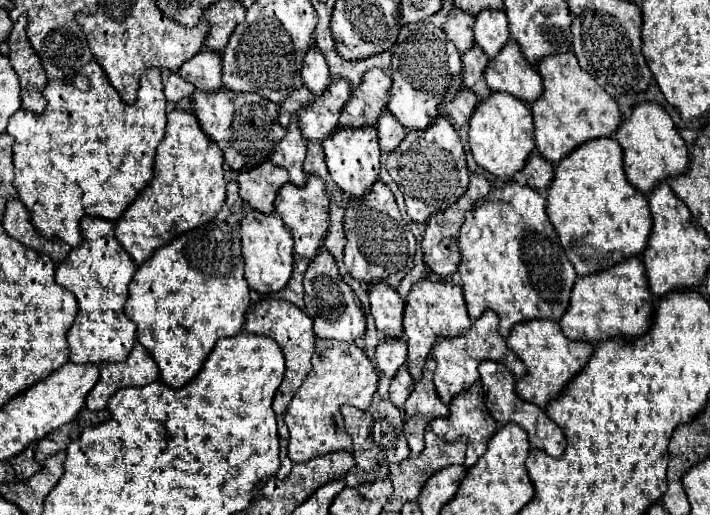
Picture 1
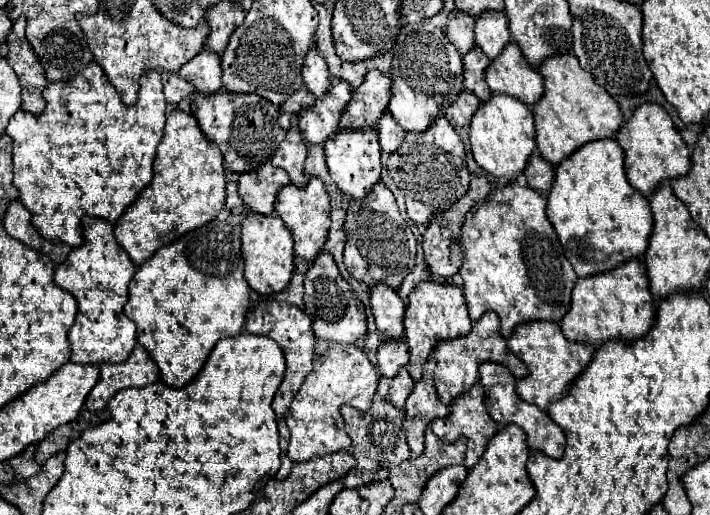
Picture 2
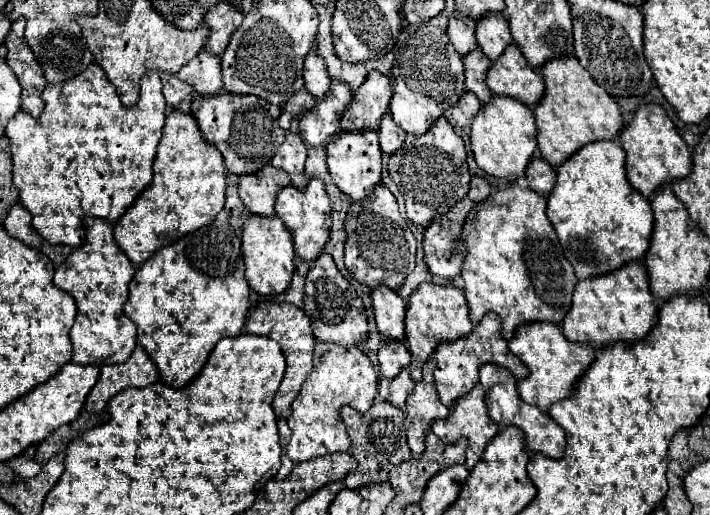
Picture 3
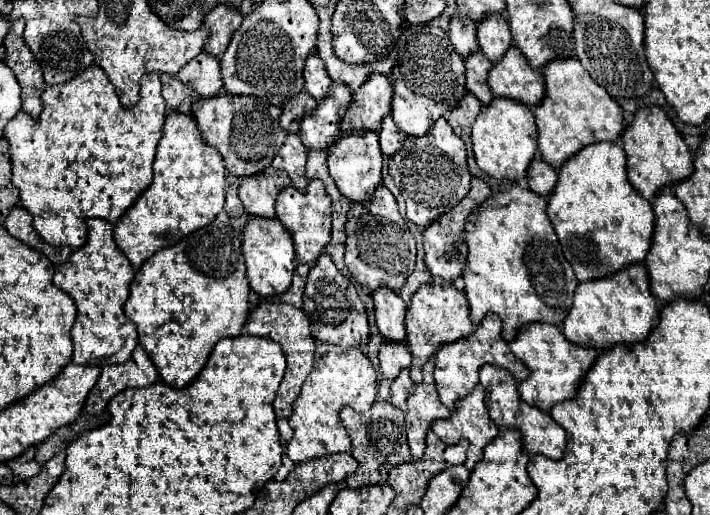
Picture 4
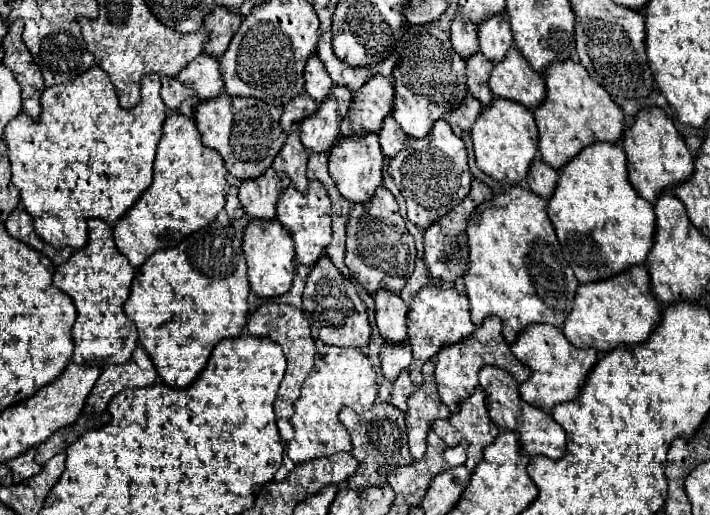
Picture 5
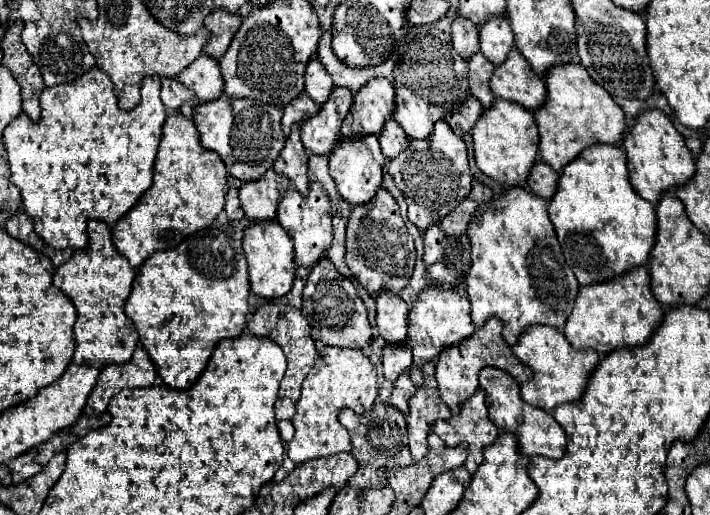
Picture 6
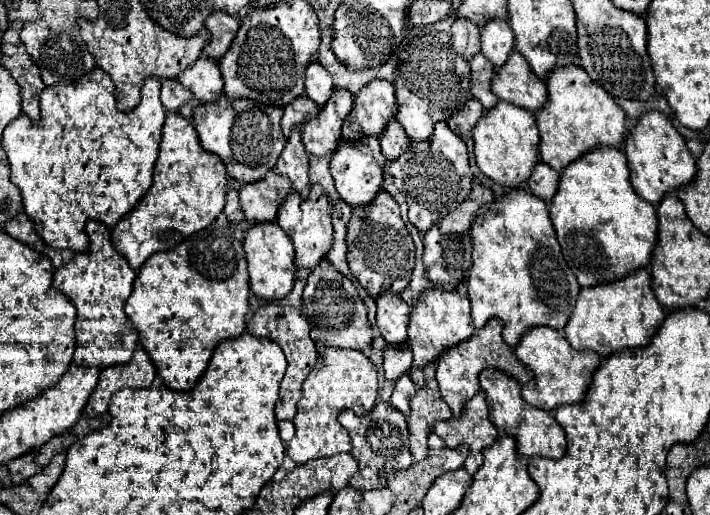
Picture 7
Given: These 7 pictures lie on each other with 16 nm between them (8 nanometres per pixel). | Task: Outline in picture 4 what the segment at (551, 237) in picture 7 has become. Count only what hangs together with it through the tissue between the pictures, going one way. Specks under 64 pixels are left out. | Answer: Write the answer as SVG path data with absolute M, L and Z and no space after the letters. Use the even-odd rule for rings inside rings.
M514 184L508 192L502 192L478 206L476 218L468 218L466 226L468 262L462 274L466 282L466 298L470 302L470 318L478 326L486 314L498 314L502 318L502 336L512 342L516 332L532 322L548 322L562 326L572 308L572 296L578 286L572 266L566 262L552 222L546 216L546 198L536 196L532 190Z

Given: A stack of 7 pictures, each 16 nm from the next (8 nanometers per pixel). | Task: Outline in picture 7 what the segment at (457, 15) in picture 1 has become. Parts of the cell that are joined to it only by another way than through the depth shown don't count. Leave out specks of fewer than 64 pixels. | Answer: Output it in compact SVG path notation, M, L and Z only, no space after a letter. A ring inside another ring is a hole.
M458 18L452 26L452 44L462 58L472 60L472 56L480 52L480 28L464 18Z

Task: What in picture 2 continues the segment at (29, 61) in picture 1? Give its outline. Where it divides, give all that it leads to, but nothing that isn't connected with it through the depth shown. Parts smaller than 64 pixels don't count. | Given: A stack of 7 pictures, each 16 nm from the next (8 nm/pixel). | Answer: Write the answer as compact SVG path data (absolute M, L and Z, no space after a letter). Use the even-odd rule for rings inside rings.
M20 16L14 26L12 32L6 38L8 44L8 64L12 66L12 70L16 72L20 86L22 86L22 110L40 116L40 112L44 110L44 98L42 98L42 90L46 88L46 76L44 70L40 66L40 62L36 60L36 54L32 52L32 48L26 44L26 36L24 36L24 28L26 28L26 18Z

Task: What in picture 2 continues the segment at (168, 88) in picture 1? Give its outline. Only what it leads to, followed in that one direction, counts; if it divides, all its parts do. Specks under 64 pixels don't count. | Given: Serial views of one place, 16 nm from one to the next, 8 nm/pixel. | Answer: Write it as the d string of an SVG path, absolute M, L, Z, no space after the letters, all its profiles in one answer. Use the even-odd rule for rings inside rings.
M162 72L162 84L164 84L164 96L166 96L166 102L176 106L182 98L194 94L194 88L192 84L184 82L178 78L178 74L168 74L168 72Z

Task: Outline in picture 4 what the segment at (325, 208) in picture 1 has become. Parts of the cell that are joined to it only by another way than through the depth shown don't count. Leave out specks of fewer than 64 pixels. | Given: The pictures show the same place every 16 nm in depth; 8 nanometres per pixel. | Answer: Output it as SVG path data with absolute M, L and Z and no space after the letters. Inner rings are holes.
M312 180L306 188L308 192L302 194L296 188L284 188L280 192L278 202L276 202L276 218L284 224L284 228L292 234L296 256L302 264L312 264L318 260L322 254L324 246L330 242L330 200L328 194L324 192L324 184L320 180Z

